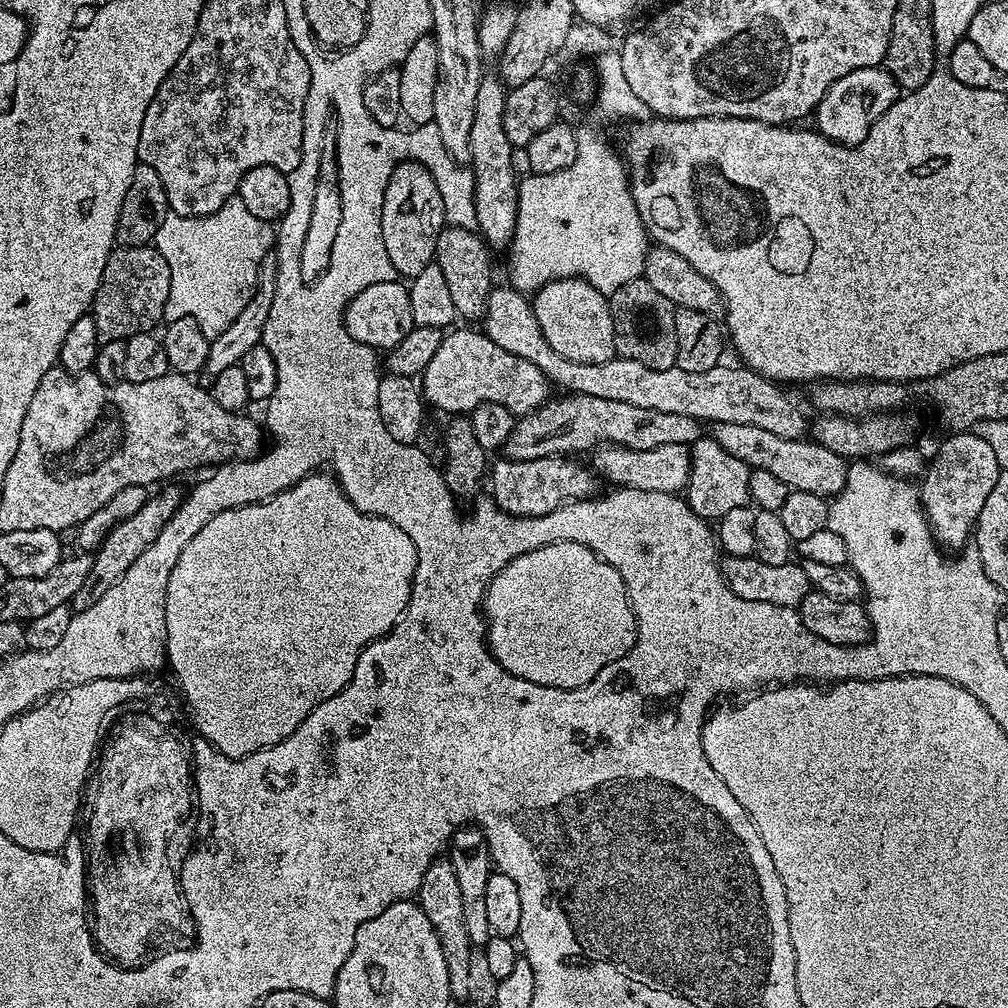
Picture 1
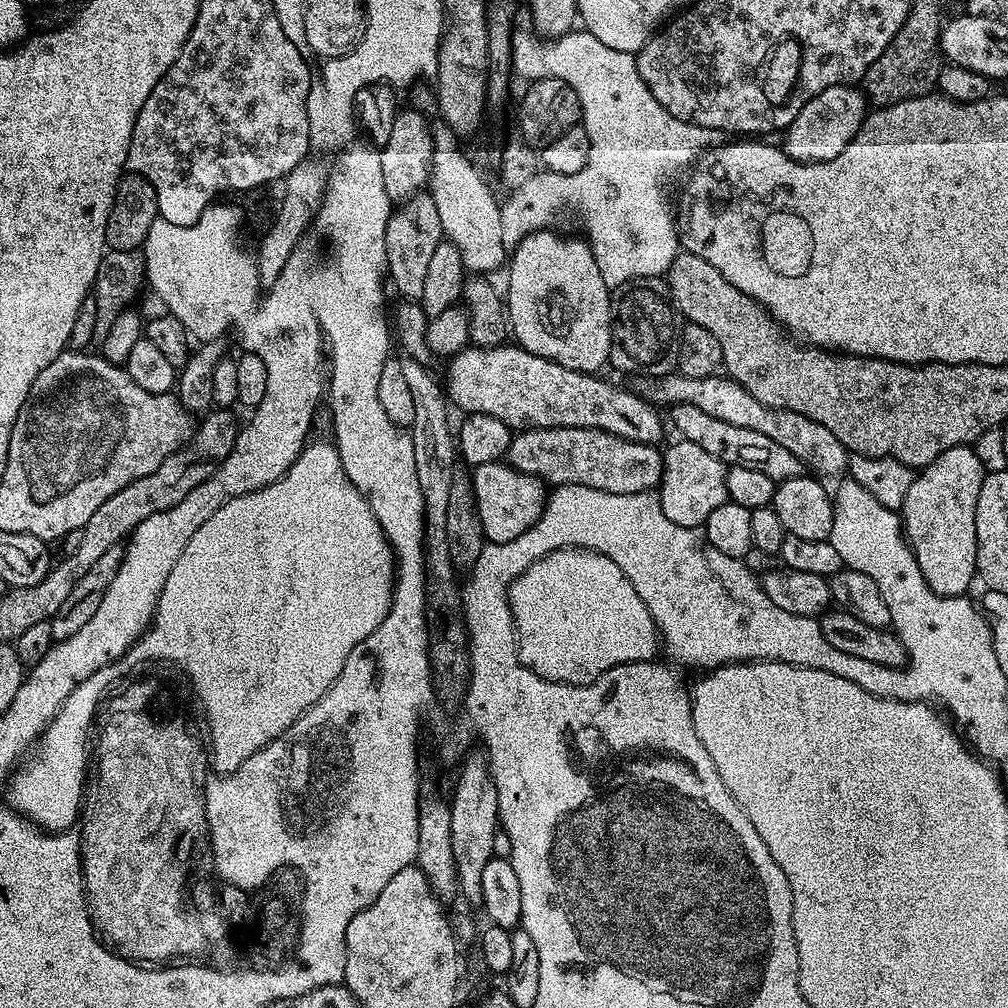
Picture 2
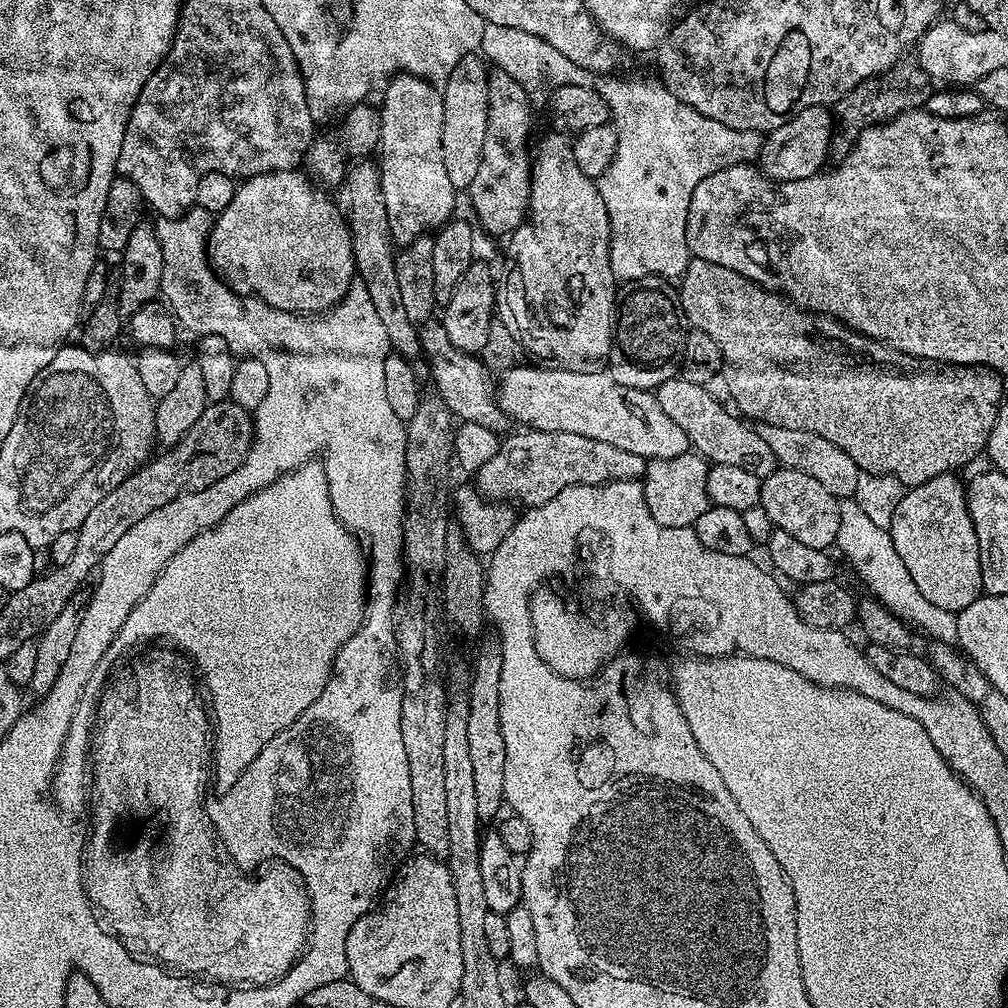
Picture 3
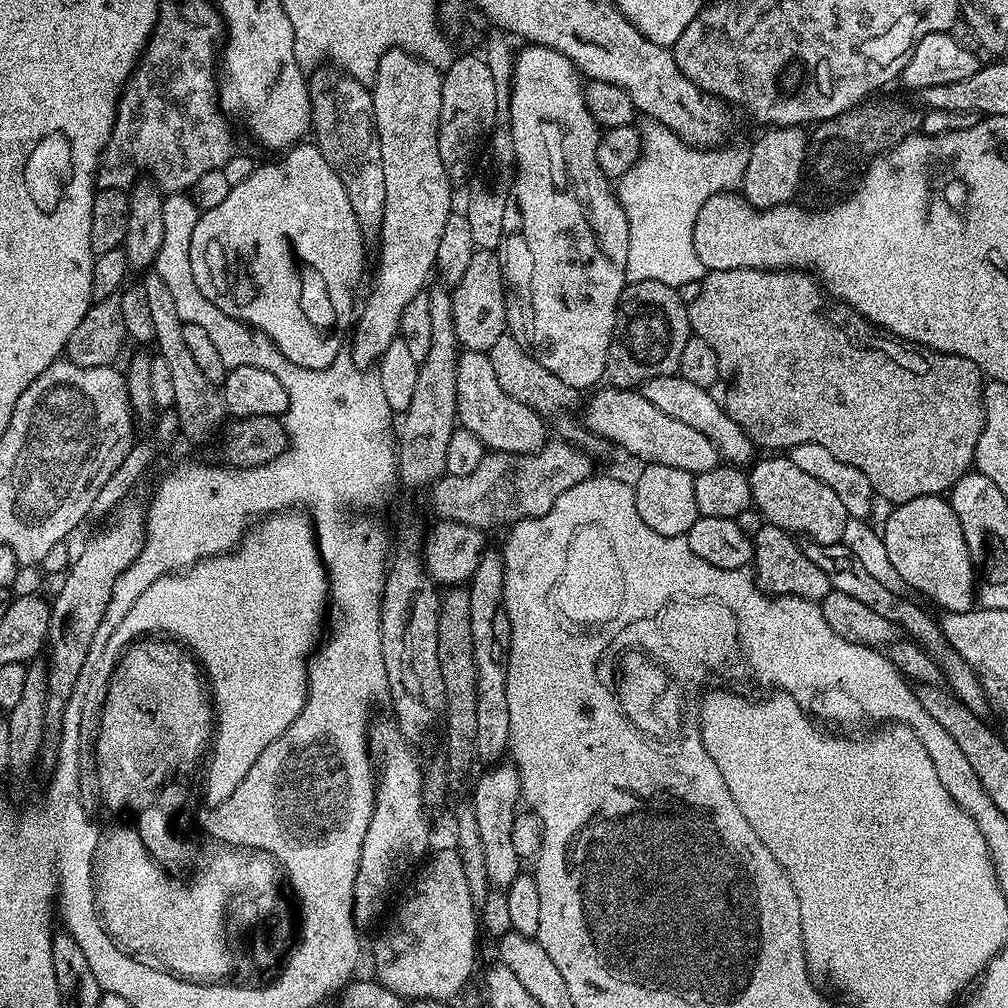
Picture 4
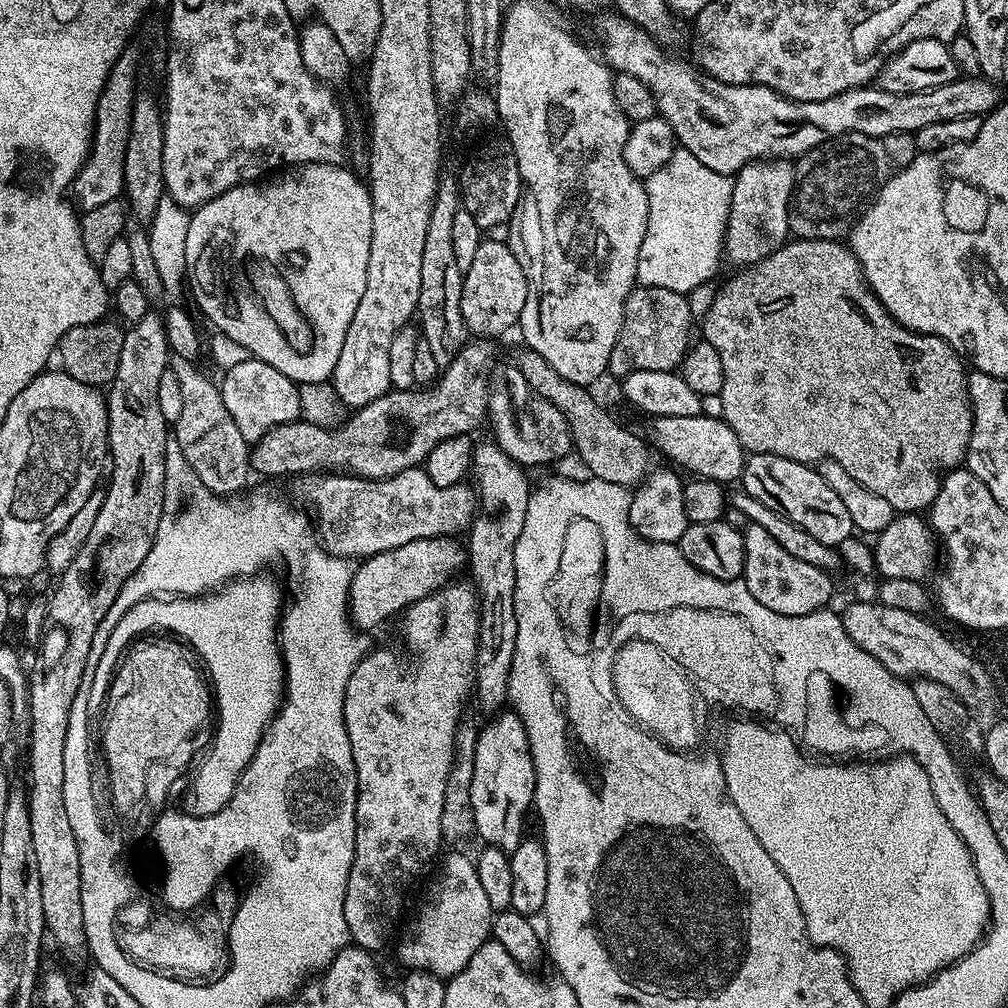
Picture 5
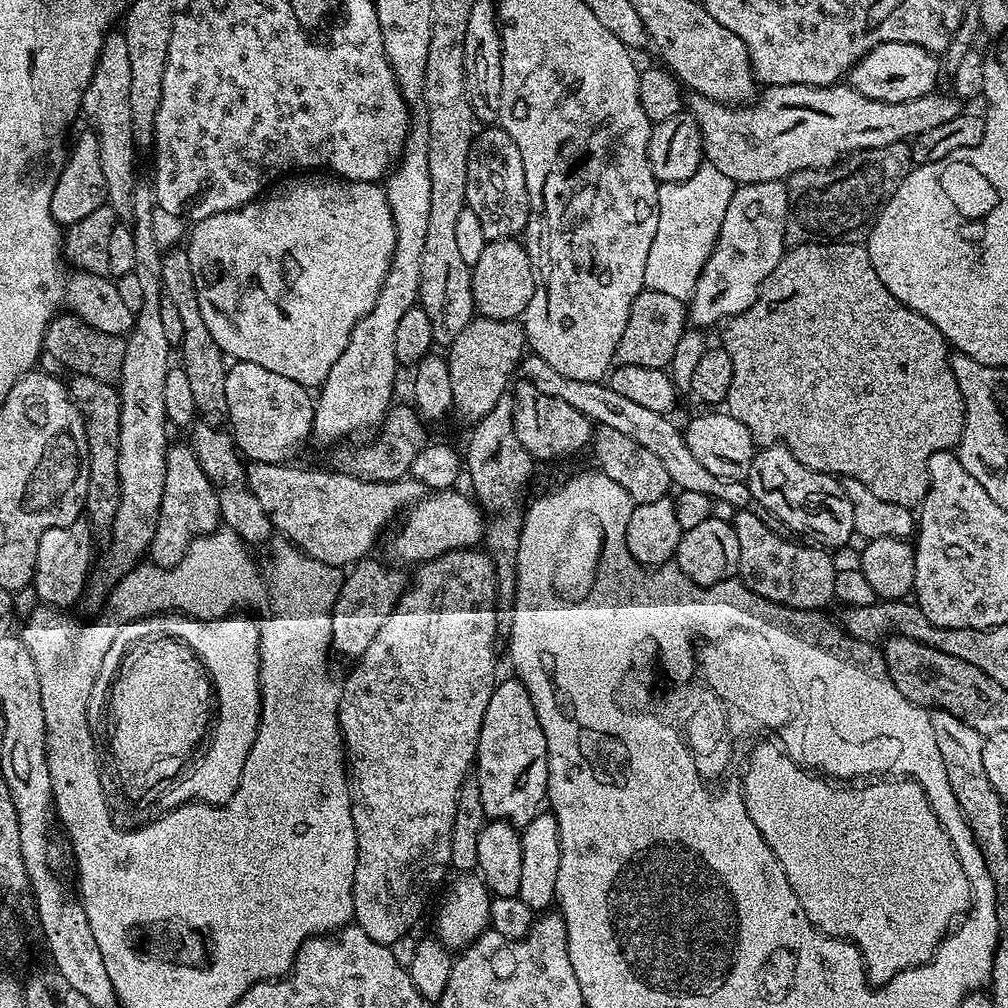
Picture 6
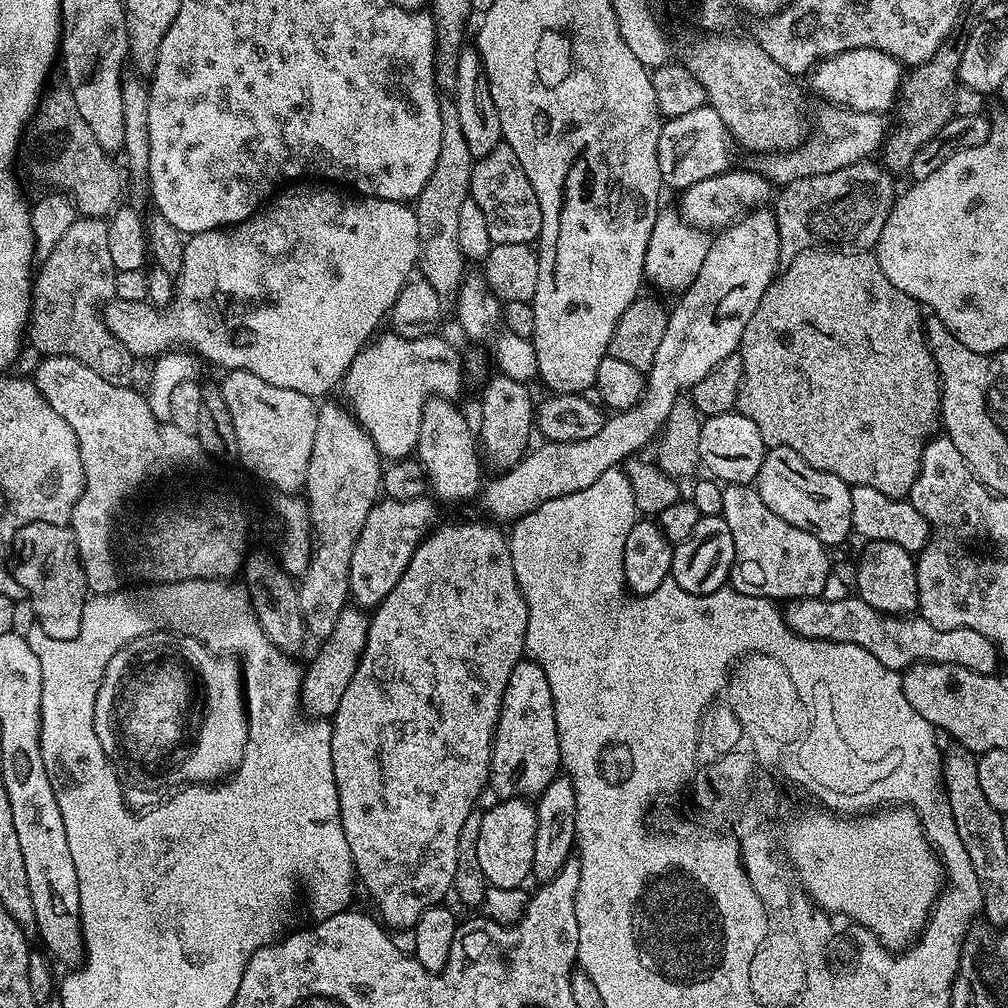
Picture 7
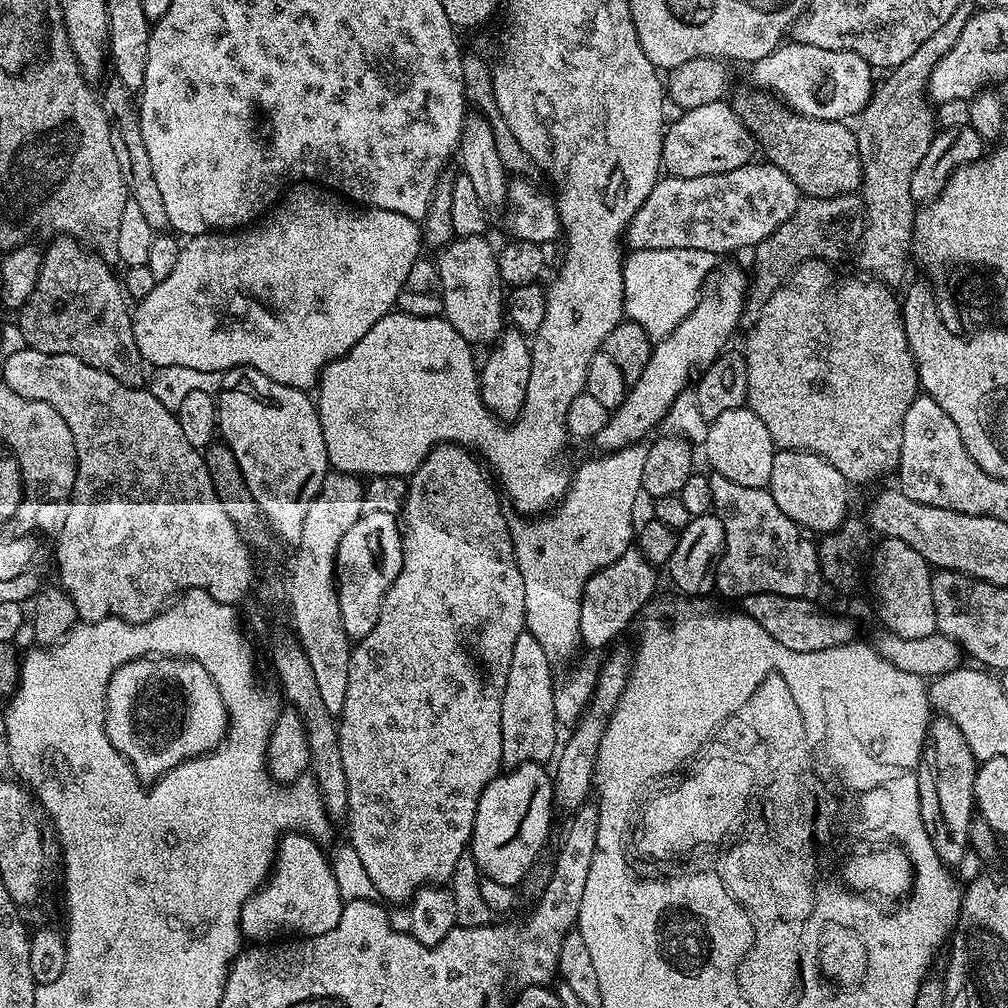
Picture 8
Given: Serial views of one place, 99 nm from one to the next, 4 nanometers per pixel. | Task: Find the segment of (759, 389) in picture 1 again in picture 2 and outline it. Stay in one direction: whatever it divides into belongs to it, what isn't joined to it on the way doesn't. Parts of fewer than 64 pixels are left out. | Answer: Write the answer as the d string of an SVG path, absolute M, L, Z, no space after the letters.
M648 374L637 380L640 381L634 385L635 391L653 406L693 404L706 410L706 414L714 414L714 418L722 418L722 422L730 422L730 426L746 426L746 430L758 430L758 434L766 434L766 438L779 442L785 450L790 450L790 454L803 462L805 469L821 477L839 477L849 471L848 449L842 446L842 442L838 442L838 438L834 438L834 434L830 434L830 430L826 430L826 426L822 426L822 422L814 422L814 418L806 418L785 408L767 408L736 380L720 374L706 378L686 378L679 374Z

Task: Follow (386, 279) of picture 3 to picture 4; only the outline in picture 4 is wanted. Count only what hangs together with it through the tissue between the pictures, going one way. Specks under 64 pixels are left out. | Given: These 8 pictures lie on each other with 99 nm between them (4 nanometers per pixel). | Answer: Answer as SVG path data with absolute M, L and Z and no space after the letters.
M320 66L307 77L312 107L314 143L322 158L334 166L334 174L346 186L346 198L354 206L354 218L365 238L377 235L386 204L386 184L382 178L382 146L374 122L374 104L367 84L360 84L335 66Z

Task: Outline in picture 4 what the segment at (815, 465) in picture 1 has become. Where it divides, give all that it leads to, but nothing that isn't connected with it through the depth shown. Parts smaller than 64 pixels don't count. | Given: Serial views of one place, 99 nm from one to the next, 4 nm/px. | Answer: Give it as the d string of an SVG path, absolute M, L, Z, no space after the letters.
M677 374L650 378L640 385L638 391L646 398L646 402L650 402L650 406L662 410L662 414L670 414L670 418L678 418L678 422L698 430L698 434L706 434L706 438L710 438L710 442L716 447L717 457L721 461L732 466L748 466L753 463L752 440L736 425L734 418L730 418L723 403L717 397L716 400L712 397L713 393L709 389L694 386L694 382L686 382L686 378Z

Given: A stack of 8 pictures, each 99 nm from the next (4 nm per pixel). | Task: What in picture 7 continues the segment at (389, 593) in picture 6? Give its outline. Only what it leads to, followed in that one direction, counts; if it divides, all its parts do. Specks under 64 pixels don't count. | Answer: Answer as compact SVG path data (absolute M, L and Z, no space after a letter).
M346 606L342 614L338 614L338 622L320 646L316 661L302 672L300 702L305 717L331 718L336 715L338 702L342 702L342 694L346 694L346 686L350 686L350 678L354 678L354 670L364 653L369 623L369 617L356 606Z

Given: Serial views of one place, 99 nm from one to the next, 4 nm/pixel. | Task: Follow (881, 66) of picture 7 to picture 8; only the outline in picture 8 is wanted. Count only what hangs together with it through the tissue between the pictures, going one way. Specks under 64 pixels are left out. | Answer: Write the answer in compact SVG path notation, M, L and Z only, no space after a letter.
M785 42L766 58L755 61L754 68L756 68L756 73L753 74L752 80L760 87L757 89L767 90L769 93L775 94L793 112L800 112L815 120L844 122L849 119L847 116L859 117L860 111L868 105L874 91L874 80L872 84L874 69L872 65L866 63L861 56L853 52L822 50L822 46Z

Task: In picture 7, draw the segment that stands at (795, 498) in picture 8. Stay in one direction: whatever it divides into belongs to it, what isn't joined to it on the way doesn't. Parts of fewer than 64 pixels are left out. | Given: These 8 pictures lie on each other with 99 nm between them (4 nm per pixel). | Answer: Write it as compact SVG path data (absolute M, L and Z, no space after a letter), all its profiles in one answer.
M789 448L767 449L762 466L756 475L754 487L762 498L762 502L766 502L766 506L770 506L770 510L774 510L774 514L778 514L778 518L786 518L786 522L790 522L790 526L798 526L798 530L806 530L806 534L814 534L814 538L818 538L826 546L840 544L847 536L853 535L852 515L850 514L852 488L850 485L842 482L842 478L838 478L834 474L826 474L822 470L810 466L810 462L806 462L806 458L802 458L794 450Z

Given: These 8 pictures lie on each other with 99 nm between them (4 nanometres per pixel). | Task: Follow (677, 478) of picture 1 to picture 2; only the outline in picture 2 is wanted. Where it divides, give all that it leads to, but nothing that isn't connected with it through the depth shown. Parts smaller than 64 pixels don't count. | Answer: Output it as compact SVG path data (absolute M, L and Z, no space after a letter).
M530 428L517 431L508 447L506 460L522 474L536 476L548 486L577 484L590 486L594 490L606 490L610 494L653 491L664 473L664 453L657 445L618 438L600 428Z

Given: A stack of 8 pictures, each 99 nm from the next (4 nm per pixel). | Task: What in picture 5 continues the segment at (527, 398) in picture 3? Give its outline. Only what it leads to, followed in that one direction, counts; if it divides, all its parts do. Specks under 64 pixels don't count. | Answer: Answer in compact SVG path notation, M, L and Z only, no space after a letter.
M707 414L674 418L657 416L651 421L652 436L658 447L674 460L681 469L686 468L695 477L714 480L718 484L731 485L731 480L739 481L744 474L746 453L734 430L722 418L716 420Z

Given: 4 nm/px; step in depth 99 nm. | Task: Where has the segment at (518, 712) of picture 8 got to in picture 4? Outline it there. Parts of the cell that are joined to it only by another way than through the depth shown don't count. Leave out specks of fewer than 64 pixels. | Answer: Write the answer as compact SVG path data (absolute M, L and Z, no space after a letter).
M496 762L489 772L484 772L476 780L470 803L474 818L478 818L478 838L482 838L482 854L486 858L486 874L489 885L496 890L507 890L510 882L522 874L520 852L512 831L516 828L516 803L521 803L520 775L511 762Z

